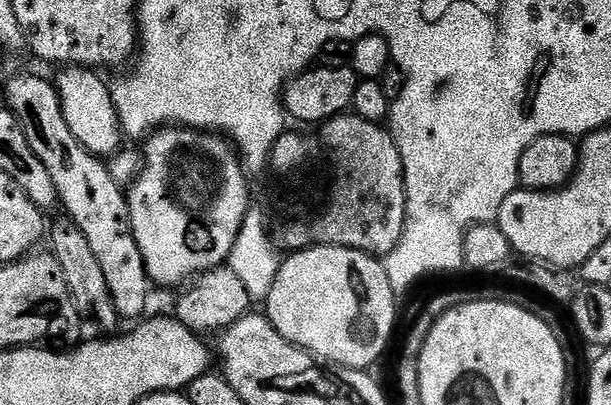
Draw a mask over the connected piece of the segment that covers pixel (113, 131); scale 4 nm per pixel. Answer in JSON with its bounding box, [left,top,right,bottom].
[55,66,123,157]

